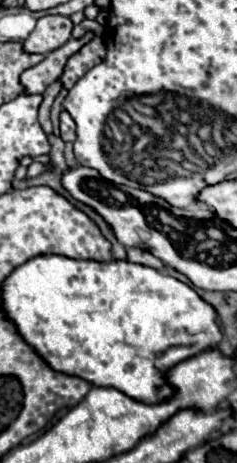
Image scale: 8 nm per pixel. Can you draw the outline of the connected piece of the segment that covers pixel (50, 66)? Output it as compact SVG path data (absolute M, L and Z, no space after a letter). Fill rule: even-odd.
M71 40L65 42L61 48L49 52L39 66L25 70L21 74L21 82L25 86L25 92L27 94L43 94L43 90L49 84L59 80L69 56L71 56Z

